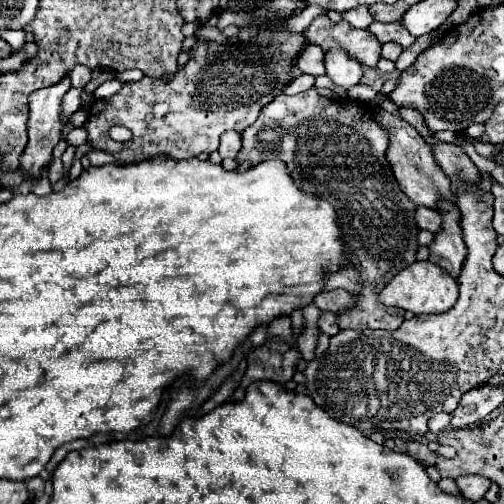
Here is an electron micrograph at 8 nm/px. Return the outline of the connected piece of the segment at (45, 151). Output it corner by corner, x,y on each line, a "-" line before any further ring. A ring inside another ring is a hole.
65,75
59,83
47,87
47,89
37,89
29,95
29,121
27,121
27,129
29,129
29,143
21,155
21,169
29,175
29,177
39,177
39,171
43,165
51,163
51,151
53,147
59,143
61,139
61,103
65,93
71,89
71,79
69,75

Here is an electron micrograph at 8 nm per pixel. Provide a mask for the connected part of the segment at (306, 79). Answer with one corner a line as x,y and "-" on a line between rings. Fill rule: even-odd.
302,74
298,78
292,80
283,89
283,93
286,95
295,95
297,93
306,91
314,87
315,78
309,74

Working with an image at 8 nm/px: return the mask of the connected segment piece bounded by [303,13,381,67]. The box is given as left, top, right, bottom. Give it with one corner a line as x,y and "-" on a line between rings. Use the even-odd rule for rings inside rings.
325,13
311,21
307,31
303,31
303,37
305,41
320,46
325,53
331,49
343,49
369,67
375,67
381,59
381,43
375,35
353,29
347,21
331,23

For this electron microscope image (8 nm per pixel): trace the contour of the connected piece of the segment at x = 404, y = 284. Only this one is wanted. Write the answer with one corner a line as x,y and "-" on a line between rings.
415,261
413,265
399,271
385,285
385,289
379,293
379,301
383,305
401,307
405,311
413,311
415,315
421,315
421,313
443,313
451,309
457,301
457,295
459,295
457,281
445,269
441,269
431,261

